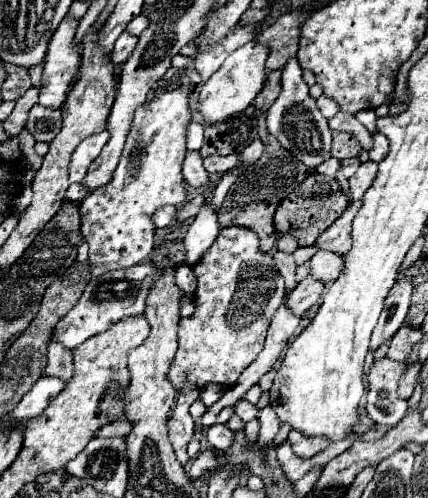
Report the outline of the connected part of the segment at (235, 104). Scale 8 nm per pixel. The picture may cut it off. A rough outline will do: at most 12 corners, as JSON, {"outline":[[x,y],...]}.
{"outline":[[265,44],[227,56],[203,84],[199,112],[207,126],[255,100],[265,82]]}

